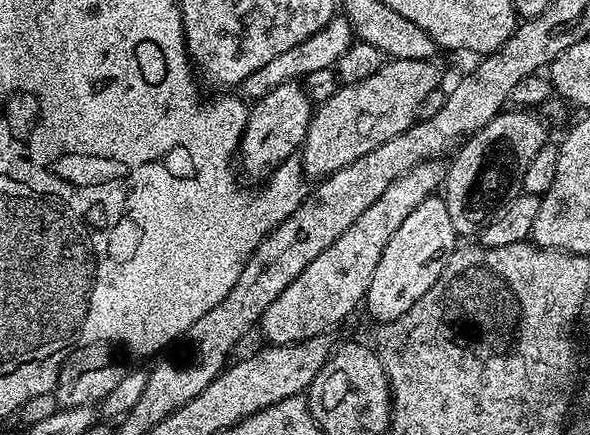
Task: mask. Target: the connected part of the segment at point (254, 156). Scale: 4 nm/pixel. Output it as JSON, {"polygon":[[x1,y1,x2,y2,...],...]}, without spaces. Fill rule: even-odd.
{"polygon":[[299,81,277,85,277,89,265,93,265,97,254,100,247,112,247,124,237,152,237,163,242,174,244,171,247,175,267,177,276,167,292,158,303,146,312,114,313,104,307,95,307,88]]}

